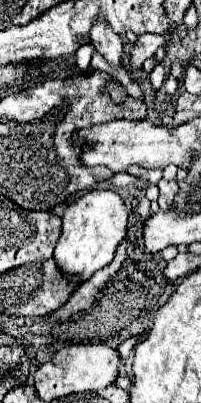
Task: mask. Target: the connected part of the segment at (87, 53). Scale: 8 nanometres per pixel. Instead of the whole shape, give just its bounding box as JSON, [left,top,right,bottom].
[75,45,95,71]

